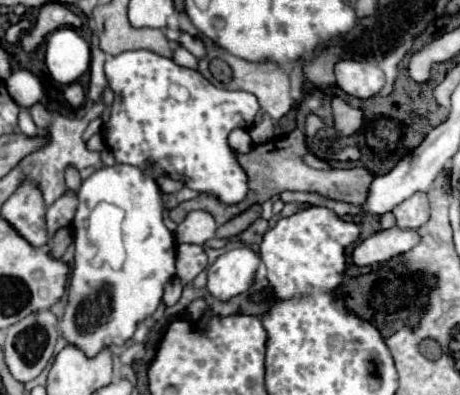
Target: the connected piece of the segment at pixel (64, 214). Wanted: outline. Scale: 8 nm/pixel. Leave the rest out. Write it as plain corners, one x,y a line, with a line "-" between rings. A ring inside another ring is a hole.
67,190
53,206
47,208
47,230
53,236
59,228
71,224
77,210
77,192

